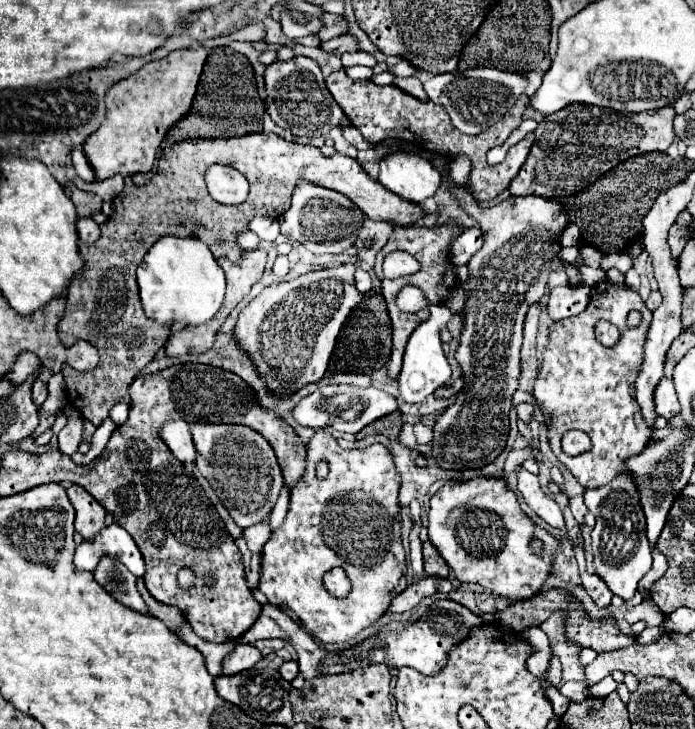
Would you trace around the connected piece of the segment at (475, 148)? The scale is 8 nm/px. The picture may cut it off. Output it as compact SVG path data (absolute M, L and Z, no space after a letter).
M343 70L339 72L333 72L325 78L325 84L331 92L331 96L335 98L335 102L339 102L339 106L343 108L345 116L351 120L351 124L363 134L363 138L371 144L379 142L379 140L385 140L385 138L401 138L405 142L409 142L411 146L419 148L419 150L427 150L427 152L437 152L437 154L443 154L445 158L453 158L461 152L467 152L473 160L473 168L507 168L507 176L505 176L505 184L509 184L517 172L519 172L519 166L525 162L529 150L531 150L531 144L533 144L533 134L527 134L519 144L511 146L509 152L507 152L507 158L495 166L489 166L487 162L487 152L495 146L501 146L509 134L521 124L521 116L525 112L525 103L529 104L529 97L522 95L515 106L509 109L506 114L511 114L511 124L505 120L505 122L499 122L495 128L491 130L485 130L477 136L467 136L463 132L459 132L451 120L449 120L449 114L443 110L443 106L437 106L433 102L421 102L409 94L405 94L403 90L395 88L395 86L377 86L373 84L371 80L351 80L349 76L345 76Z

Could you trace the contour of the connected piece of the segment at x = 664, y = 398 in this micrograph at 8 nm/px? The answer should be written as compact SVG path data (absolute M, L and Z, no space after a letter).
M663 376L659 380L659 384L655 386L655 392L653 392L653 402L655 402L655 412L667 420L671 420L675 414L679 414L677 392L675 392L671 378Z

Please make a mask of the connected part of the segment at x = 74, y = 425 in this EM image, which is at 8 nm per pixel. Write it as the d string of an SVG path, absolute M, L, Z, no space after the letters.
M67 406L65 408L65 412L67 412L67 426L59 432L59 450L63 452L63 454L73 454L73 452L77 452L77 446L79 446L79 442L83 440L81 438L81 434L83 434L83 416L81 416L81 412L77 410L77 408L71 408L71 406Z

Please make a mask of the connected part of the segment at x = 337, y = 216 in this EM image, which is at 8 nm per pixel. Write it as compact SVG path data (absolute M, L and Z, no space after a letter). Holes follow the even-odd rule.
M299 180L293 190L291 208L281 214L279 224L283 228L283 236L287 238L329 238L331 236L329 242L313 242L313 240L305 242L307 248L311 248L317 254L323 254L323 252L335 252L333 248L345 248L345 250L351 248L351 244L355 244L357 240L357 232L363 226L363 220L365 220L365 214L341 192L329 190L313 182ZM321 226L331 226L331 228L321 228Z

